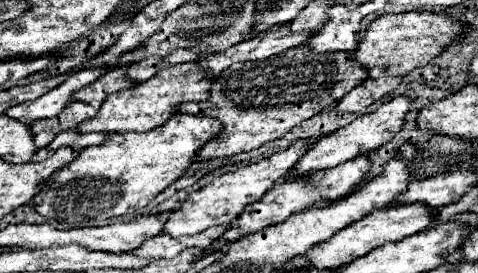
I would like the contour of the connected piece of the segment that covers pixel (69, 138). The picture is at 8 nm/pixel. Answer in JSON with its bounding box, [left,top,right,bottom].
[32,130,106,162]

